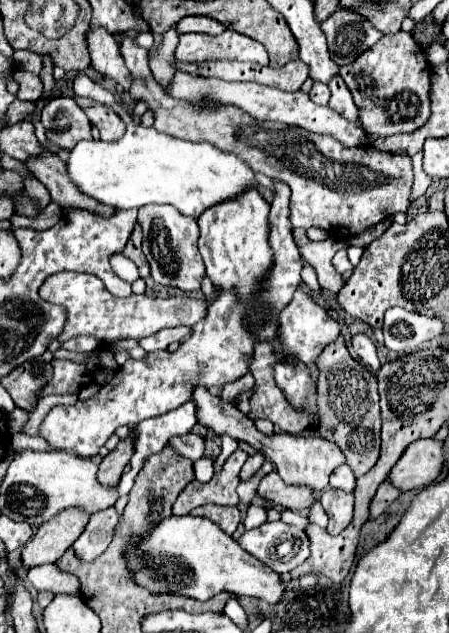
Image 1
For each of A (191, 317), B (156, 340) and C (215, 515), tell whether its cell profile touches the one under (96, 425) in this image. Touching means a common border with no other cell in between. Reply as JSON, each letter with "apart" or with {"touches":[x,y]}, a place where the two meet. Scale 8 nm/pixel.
{"A":{"touches":[204,316]},"B":{"touches":[156,350]},"C":"apart"}

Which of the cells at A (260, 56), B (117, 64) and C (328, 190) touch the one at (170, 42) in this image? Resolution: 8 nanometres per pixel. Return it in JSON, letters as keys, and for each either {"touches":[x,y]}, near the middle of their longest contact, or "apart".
{"A":{"touches":[176,47]},"B":"apart","C":{"touches":[151,71]}}

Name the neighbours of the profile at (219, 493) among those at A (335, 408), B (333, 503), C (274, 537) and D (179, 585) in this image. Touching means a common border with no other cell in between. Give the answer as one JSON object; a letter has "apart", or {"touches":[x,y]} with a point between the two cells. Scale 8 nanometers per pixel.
{"A":"apart","B":"apart","C":"apart","D":{"touches":[181,515]}}

